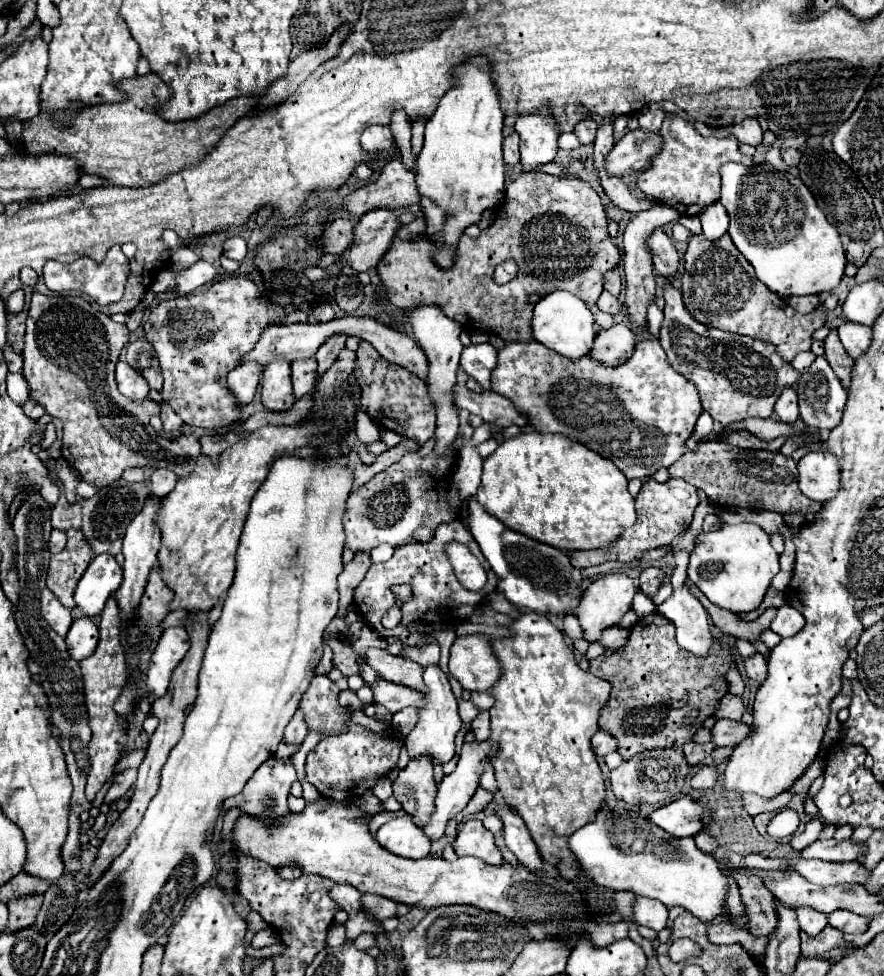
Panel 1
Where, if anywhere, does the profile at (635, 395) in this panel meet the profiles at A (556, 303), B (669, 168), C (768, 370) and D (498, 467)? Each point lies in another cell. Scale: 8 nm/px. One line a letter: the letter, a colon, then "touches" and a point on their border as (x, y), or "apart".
A: touches (559, 353)
B: apart
C: touches (681, 374)
D: touches (584, 447)

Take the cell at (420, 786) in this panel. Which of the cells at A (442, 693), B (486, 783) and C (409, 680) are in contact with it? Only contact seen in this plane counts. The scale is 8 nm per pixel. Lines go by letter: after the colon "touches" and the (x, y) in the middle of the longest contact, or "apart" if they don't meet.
A: touches (425, 754)
B: apart
C: apart

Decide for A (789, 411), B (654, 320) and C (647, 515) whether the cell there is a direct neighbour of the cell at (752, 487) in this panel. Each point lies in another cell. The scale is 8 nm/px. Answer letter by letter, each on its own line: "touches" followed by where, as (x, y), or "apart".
A: apart
B: apart
C: touches (686, 481)

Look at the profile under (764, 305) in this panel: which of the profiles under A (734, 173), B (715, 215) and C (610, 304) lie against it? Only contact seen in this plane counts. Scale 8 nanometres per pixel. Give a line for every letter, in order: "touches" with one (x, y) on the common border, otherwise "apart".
A: touches (753, 268)
B: touches (713, 240)
C: apart

